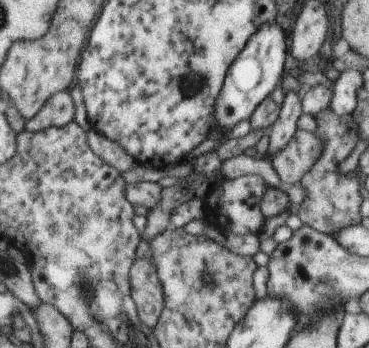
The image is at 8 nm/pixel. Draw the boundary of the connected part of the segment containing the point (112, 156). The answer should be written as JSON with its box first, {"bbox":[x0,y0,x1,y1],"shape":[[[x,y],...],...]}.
{"bbox":[89,128,139,172],"shape":[[[91,128],[89,133],[93,150],[121,172],[129,172],[139,164],[132,154],[129,154],[118,142],[111,140],[106,134],[95,128]]]}

